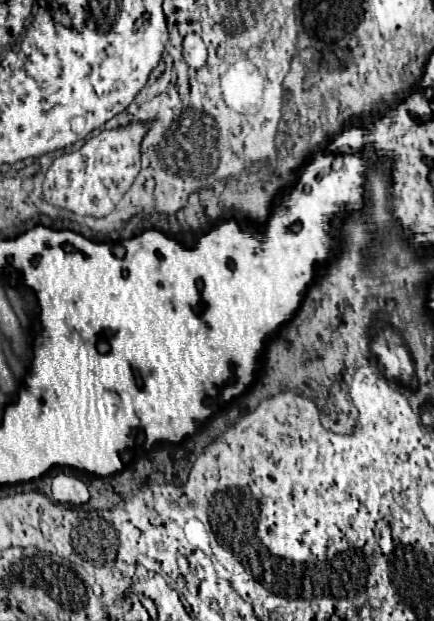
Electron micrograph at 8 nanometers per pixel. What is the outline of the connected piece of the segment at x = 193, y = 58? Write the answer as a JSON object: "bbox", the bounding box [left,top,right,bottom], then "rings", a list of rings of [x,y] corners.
{"bbox":[182,34,207,69],"rings":[[[189,34],[185,36],[182,43],[182,54],[187,64],[194,69],[203,68],[205,60],[207,60],[207,48],[203,44],[203,40],[197,34]]]}

